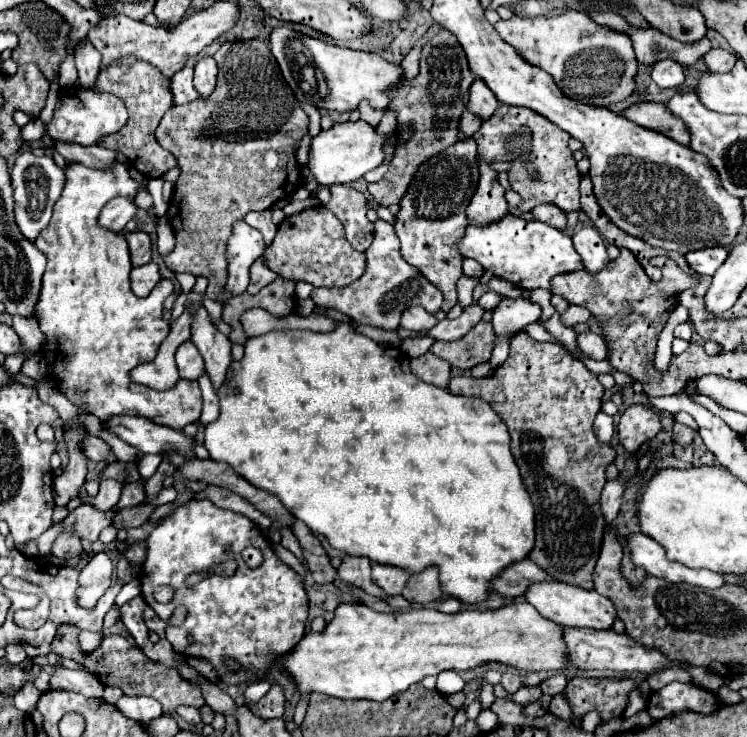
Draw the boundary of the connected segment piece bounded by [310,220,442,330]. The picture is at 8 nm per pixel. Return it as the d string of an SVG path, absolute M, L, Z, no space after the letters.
M384 220L374 222L374 242L366 250L364 274L344 288L314 288L310 298L318 306L334 308L342 314L348 314L356 324L378 326L384 330L396 330L398 326L394 324L400 322L400 314L408 306L422 306L426 312L436 314L442 304L440 290L434 284L428 284L428 280L424 280L420 272L416 272L416 268L404 262L404 258L400 256L400 244L394 226Z

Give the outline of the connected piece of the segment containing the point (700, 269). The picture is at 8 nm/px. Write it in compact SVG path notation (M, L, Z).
M702 248L686 254L690 268L698 274L708 274L708 276L712 276L724 264L726 258L728 258L726 248Z

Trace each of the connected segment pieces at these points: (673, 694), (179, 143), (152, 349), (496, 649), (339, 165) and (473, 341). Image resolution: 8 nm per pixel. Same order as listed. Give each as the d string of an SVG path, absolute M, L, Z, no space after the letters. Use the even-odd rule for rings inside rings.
M672 682L658 692L652 692L648 698L648 714L654 720L682 714L686 710L708 714L718 706L718 698L694 684Z
M234 40L234 42L226 42L220 46L220 52L214 54L214 60L218 64L218 82L216 82L216 88L212 92L212 96L208 100L194 100L192 104L186 104L186 106L174 106L168 114L164 114L158 130L156 130L156 138L160 142L162 148L166 148L178 162L182 174L176 182L176 188L174 188L174 196L170 198L168 202L168 222L174 226L174 232L176 232L176 246L174 250L164 256L164 264L170 272L178 274L178 272L190 272L194 276L206 276L208 278L208 298L214 300L214 302L222 302L224 300L224 286L226 286L226 268L228 268L228 262L226 262L226 256L224 256L224 248L226 248L226 242L232 234L232 224L236 220L242 220L250 210L268 210L272 208L278 200L286 198L290 194L290 182L292 182L292 194L302 186L302 166L298 164L296 160L296 150L298 150L298 142L302 140L302 136L308 132L308 116L304 114L304 110L300 108L298 100L292 96L292 90L288 88L286 80L282 78L282 72L276 64L276 58L272 56L270 48L262 42L262 40Z
M82 164L66 166L66 186L62 190L60 200L54 204L54 214L48 228L38 236L36 248L48 258L46 272L42 278L40 298L36 302L36 320L40 324L42 334L46 336L44 356L48 376L56 382L56 388L72 402L84 406L90 414L100 420L108 420L110 416L128 414L128 416L144 416L158 424L166 424L170 428L184 428L186 424L198 422L202 412L202 394L198 382L176 382L170 390L152 390L148 386L136 384L130 380L130 372L144 362L152 362L158 346L170 332L170 324L163 318L163 302L168 294L174 292L174 282L162 278L146 298L136 298L130 290L130 256L128 244L124 236L110 232L98 226L98 214L104 204L116 196L136 196L138 182L130 178L128 168L124 164L114 164L110 172L100 172L94 168L84 168Z
M518 602L504 604L500 610L462 610L456 614L442 614L432 608L412 608L406 612L380 614L364 604L340 604L324 634L310 632L288 656L284 656L284 668L294 676L302 694L322 692L344 700L364 698L376 702L406 692L412 684L418 684L426 676L438 676L444 670L470 670L488 662L514 666L522 672L564 672L568 668L568 646L564 642L564 630L562 626L544 620L536 608L532 608L532 604Z
M344 122L334 124L330 130L322 130L316 138L312 138L312 150L310 150L310 162L308 168L314 174L316 182L322 186L334 186L334 184L350 184L358 178L362 178L366 172L378 168L384 160L384 146L394 138L394 142L404 142L412 136L412 128L404 126L398 128L392 136L378 134L378 130L366 122Z
M478 322L466 336L454 342L436 342L430 350L448 360L458 370L470 370L478 364L484 364L492 356L492 348L496 342L496 332L490 322Z

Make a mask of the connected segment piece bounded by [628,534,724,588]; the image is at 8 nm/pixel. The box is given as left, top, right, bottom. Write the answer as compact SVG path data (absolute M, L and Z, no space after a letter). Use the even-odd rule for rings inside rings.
M646 534L628 536L628 548L632 552L632 560L636 566L642 566L648 574L672 580L686 582L702 588L720 588L724 584L724 576L708 570L694 570L680 562L672 562L666 558L666 550Z

